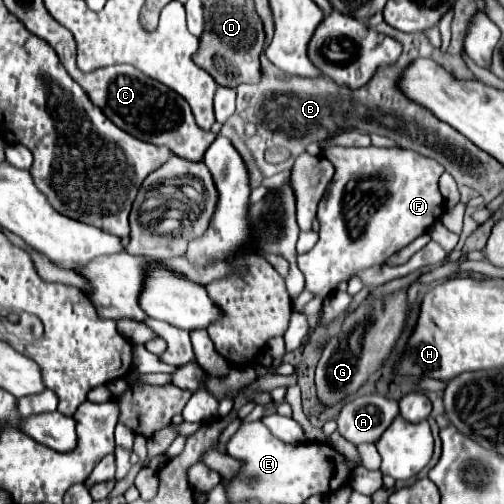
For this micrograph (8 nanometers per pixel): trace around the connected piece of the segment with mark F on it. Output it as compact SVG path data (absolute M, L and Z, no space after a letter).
M329 145L329 147L323 147L323 157L327 157L333 163L335 175L333 175L333 181L329 183L329 187L327 187L327 191L325 191L325 195L323 195L323 199L319 203L319 211L317 211L317 219L319 219L319 225L321 225L319 227L319 241L315 243L315 247L309 253L297 257L297 265L301 269L301 273L305 275L305 289L311 291L317 299L325 299L327 295L331 295L341 281L349 281L355 273L359 273L363 269L369 269L373 265L383 265L391 255L395 255L399 249L403 249L413 239L417 239L419 235L423 235L441 217L441 213L445 209L443 195L441 195L439 183L437 183L439 177L441 177L441 173L445 171L443 165L439 165L437 161L433 161L429 157L423 157L423 155L419 155L415 151L407 151L407 149L399 149L399 147L395 147L395 149L383 149L383 147L373 147L373 145L371 147L339 147L339 145Z

